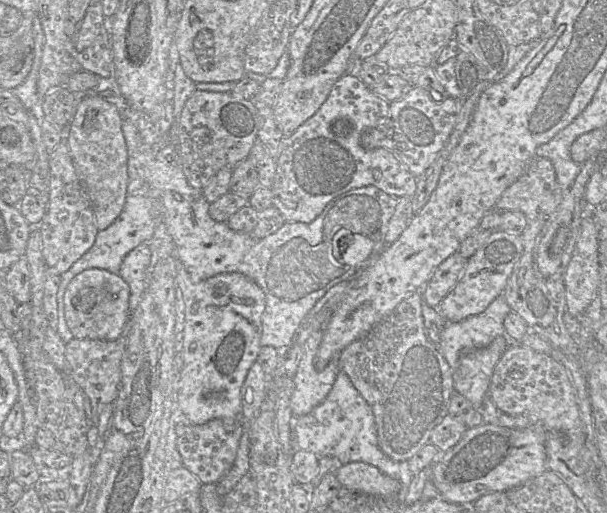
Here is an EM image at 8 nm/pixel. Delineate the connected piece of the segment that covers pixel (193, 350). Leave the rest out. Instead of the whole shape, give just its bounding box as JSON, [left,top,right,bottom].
[147,223,265,425]

